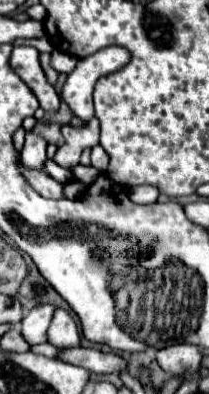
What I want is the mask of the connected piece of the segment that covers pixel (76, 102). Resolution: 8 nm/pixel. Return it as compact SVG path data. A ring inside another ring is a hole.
M114 45L77 61L77 67L67 75L67 81L61 91L61 99L69 105L75 117L79 117L83 123L89 123L93 119L91 95L95 81L109 71L125 67L130 58L130 53L125 48Z

